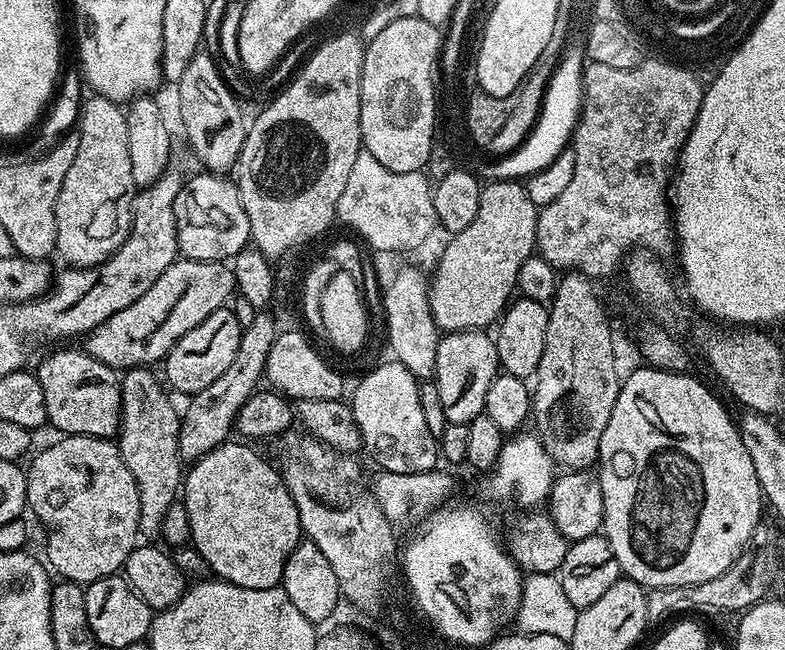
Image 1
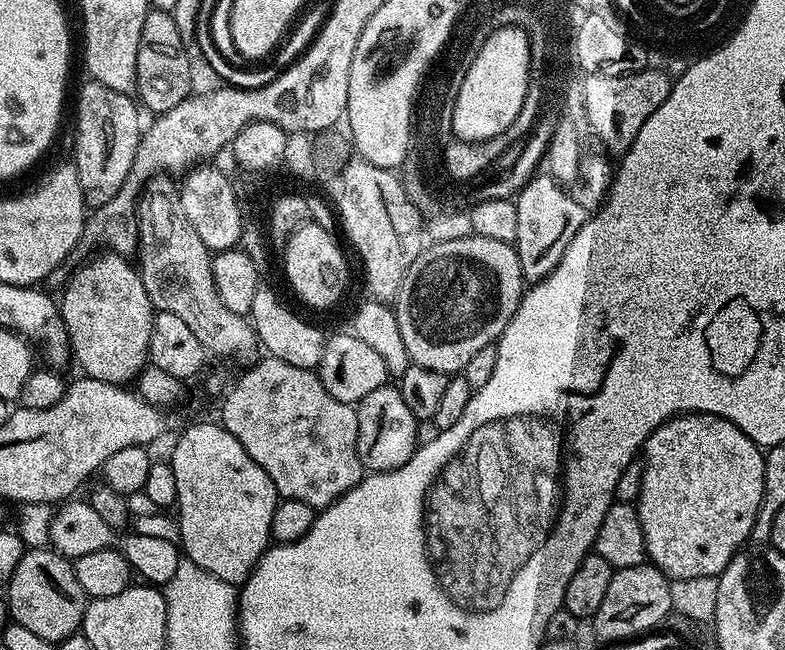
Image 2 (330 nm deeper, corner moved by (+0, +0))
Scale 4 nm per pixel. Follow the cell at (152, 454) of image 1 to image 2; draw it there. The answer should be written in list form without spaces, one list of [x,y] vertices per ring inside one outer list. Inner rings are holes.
[[[107,254],[101,260],[92,260],[84,264],[72,276],[68,289],[64,292],[64,301],[58,304],[62,327],[68,333],[71,355],[80,363],[80,368],[89,380],[101,380],[107,384],[128,386],[139,377],[149,363],[148,347],[152,333],[154,309],[142,286],[142,278],[131,259],[120,254]]]

